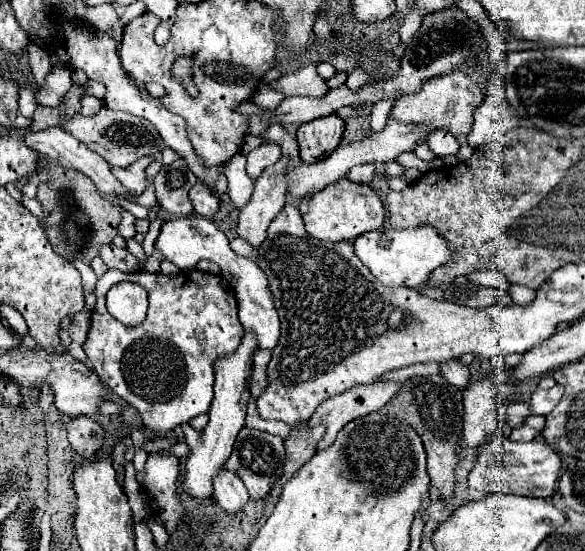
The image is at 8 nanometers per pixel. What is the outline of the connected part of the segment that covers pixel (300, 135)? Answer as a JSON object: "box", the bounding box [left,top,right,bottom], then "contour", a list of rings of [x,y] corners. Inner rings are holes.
{"box":[297,115,345,163],"contour":[[[327,115],[309,123],[303,123],[297,131],[299,157],[303,163],[315,163],[337,149],[345,123],[337,115]]]}

